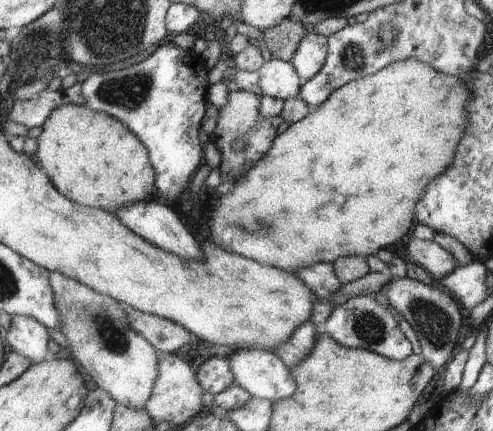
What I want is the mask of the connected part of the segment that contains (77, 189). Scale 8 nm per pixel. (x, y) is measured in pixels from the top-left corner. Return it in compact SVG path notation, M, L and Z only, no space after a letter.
M62 105L52 112L50 119L44 123L42 133L38 137L38 149L34 156L44 172L51 179L52 184L60 193L72 202L90 208L104 209L114 214L122 205L146 201L154 193L155 181L158 175L151 163L151 153L140 141L138 135L132 133L126 125L118 119L98 113L83 105Z

